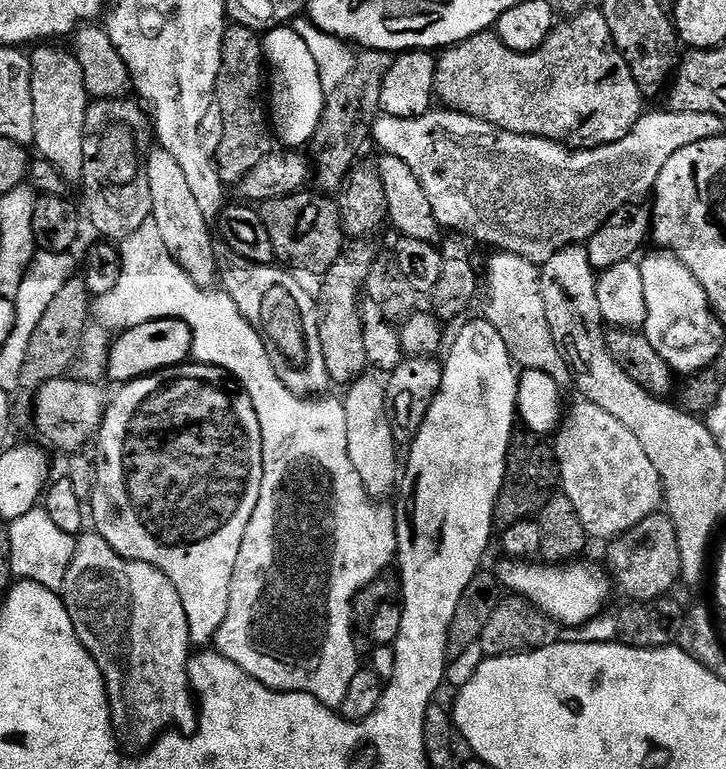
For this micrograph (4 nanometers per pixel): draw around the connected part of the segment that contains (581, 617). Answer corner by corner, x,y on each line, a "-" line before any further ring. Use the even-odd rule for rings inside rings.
501,559
498,579
509,593
523,598
529,604
540,609
549,621
564,624
565,629
590,622
605,611
604,603
614,593
614,584
609,573
596,564
584,562
565,562
549,564
547,562
529,562
527,560

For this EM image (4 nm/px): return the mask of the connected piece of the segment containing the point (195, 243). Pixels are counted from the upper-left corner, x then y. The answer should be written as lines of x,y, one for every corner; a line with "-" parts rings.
156,146
146,156
146,171
150,182
150,198
152,199
151,220
158,226
158,234
162,234
162,242
170,250
170,254
203,288
211,289
218,280
218,257
216,244
212,240
210,222
198,207
194,193
186,182
186,174
182,174
182,166
170,158
165,148

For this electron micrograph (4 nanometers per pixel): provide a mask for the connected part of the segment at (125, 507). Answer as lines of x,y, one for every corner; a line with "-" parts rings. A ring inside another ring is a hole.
185,362
176,364
173,368
164,368
160,372
152,372
149,376
143,376
137,380
128,380
125,385
125,388
122,389
116,397
114,395
111,397
108,409
104,412
104,420
100,424
98,433
100,448
98,447
98,459
96,461
98,478
96,479
95,488
92,489
90,520
91,523
92,520
96,523
93,524
95,532
102,538
106,538
106,542
110,542
110,546
114,546
114,550
118,554
122,554
122,558
146,562
150,566
162,570
162,574
166,574
166,578
170,578
170,582
174,582
174,586
178,590
178,598
182,598
182,610
186,610
186,622
188,623
190,638
192,639
193,645
208,646
215,641
218,630
222,626
222,622
226,622
226,614
230,606
230,582
234,578
234,562
238,562
238,550
242,550
242,538
246,538
246,526
250,526
250,518
254,518
254,506
258,506
258,494
262,494
262,426
258,422
258,414
254,410
254,402
250,402
248,395
237,387
232,377
229,376
223,368
215,368
209,364

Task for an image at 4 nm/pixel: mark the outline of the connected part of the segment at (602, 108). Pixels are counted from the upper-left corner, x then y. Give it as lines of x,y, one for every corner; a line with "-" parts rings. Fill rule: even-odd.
599,7
586,8
583,12
575,13
563,24
557,23
552,32
546,38
544,47
537,48
535,52
515,52
510,50
500,41
500,37
495,31
489,30
480,32
477,36
471,36
461,44
453,44
451,48
443,53
436,62
436,94
435,99
440,100
445,109
453,112
461,112
467,116
478,118
482,122
490,122
495,128
501,128
507,132
513,132
519,136
540,136
544,140
555,140
557,142
566,142
567,147
573,150
587,150
589,148
601,148
607,144
618,142
634,130
634,126
639,122
642,113
645,111
644,98
645,93
640,88
638,82
634,82
634,74
630,74
630,66
626,66
626,58
614,46
614,38
610,34
610,26
606,26
606,18

